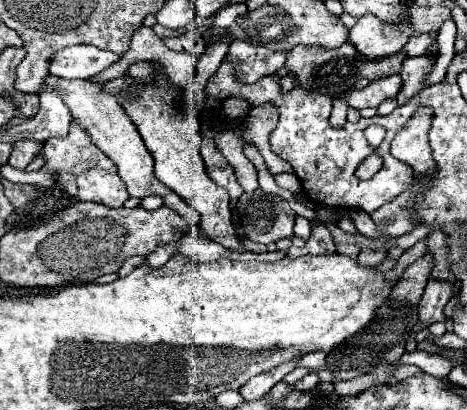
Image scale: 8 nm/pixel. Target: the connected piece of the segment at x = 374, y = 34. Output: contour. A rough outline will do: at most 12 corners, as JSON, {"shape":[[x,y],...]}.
{"shape":[[361,16],[349,42],[367,62],[399,54],[407,36]]}

